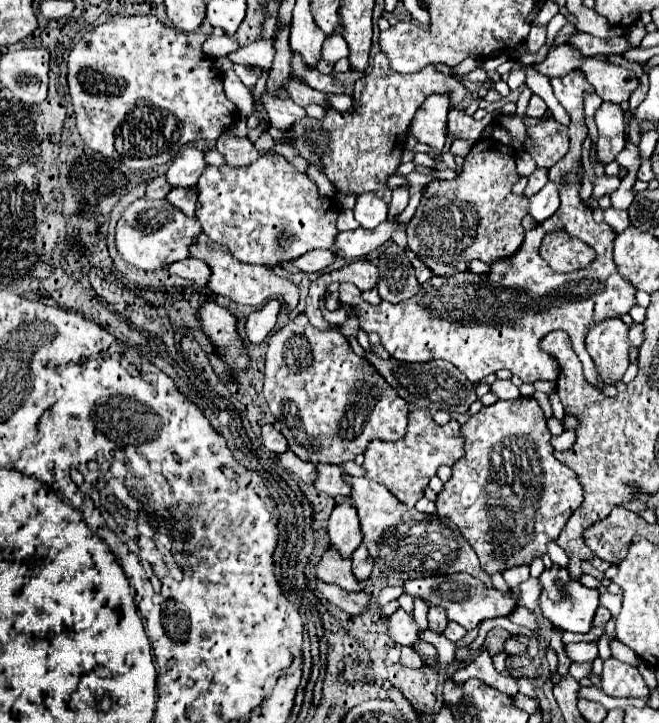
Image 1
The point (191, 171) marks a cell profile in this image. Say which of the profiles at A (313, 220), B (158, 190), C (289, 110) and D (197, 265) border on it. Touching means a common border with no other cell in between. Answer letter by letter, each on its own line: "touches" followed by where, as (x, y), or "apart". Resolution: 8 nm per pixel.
A: touches (199, 176)
B: touches (166, 181)
C: apart
D: apart

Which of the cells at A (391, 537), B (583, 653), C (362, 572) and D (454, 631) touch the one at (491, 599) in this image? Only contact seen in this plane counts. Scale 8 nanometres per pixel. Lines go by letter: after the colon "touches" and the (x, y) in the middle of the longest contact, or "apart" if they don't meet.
A: touches (451, 574)
B: apart
C: apart
D: touches (459, 624)

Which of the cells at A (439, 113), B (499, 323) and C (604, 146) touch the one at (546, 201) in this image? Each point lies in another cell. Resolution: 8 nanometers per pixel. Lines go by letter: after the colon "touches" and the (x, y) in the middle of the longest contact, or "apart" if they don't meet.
A: apart
B: touches (556, 211)
C: apart

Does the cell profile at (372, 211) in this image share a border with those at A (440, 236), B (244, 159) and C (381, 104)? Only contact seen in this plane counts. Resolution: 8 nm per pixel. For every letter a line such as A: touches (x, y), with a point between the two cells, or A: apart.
A: apart
B: apart
C: touches (376, 196)

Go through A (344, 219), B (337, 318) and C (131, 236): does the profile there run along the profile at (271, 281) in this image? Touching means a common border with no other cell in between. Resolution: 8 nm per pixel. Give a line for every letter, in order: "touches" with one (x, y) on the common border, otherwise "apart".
A: apart
B: apart
C: touches (191, 243)

